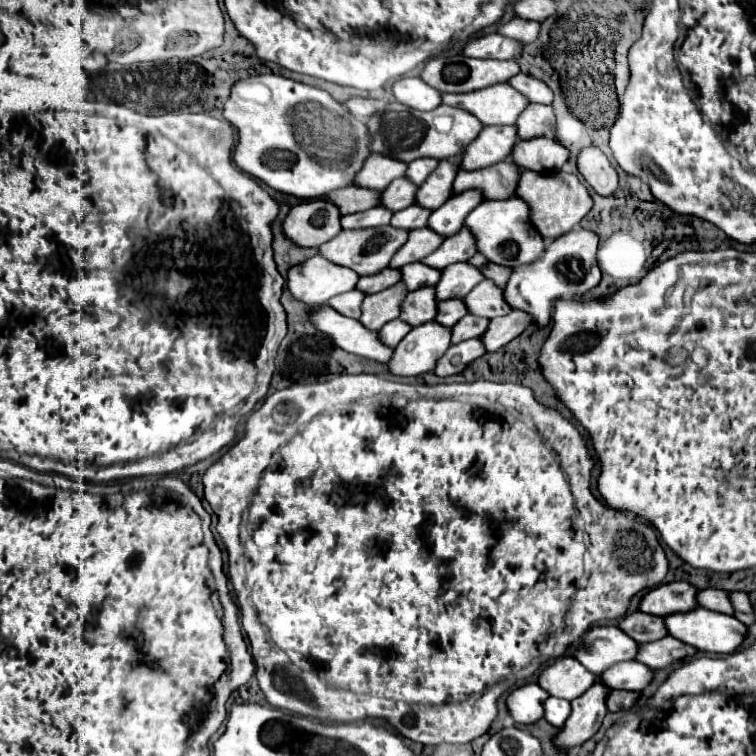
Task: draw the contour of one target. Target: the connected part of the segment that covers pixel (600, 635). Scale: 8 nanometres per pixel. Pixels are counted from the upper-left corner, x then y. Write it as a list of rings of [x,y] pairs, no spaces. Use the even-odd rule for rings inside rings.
[[[593,626],[575,648],[575,658],[595,676],[615,662],[633,660],[637,644],[617,626]]]

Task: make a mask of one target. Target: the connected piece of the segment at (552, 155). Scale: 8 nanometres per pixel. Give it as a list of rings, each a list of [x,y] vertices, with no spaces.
[[[531,138],[521,140],[511,150],[511,160],[523,168],[533,172],[545,172],[545,170],[559,170],[569,158],[567,148],[563,148],[553,138]]]

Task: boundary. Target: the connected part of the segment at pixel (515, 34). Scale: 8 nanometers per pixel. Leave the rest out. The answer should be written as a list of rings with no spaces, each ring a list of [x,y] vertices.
[[[513,18],[511,22],[501,24],[497,28],[497,34],[507,36],[507,38],[515,38],[525,46],[525,44],[533,42],[539,36],[539,26],[541,26],[539,22],[527,22],[523,18]]]

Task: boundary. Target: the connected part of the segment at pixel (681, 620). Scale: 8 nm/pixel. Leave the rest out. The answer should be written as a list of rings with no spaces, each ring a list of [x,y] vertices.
[[[697,606],[697,610],[689,610],[687,614],[669,614],[663,618],[665,622],[665,628],[669,632],[669,636],[681,640],[683,644],[689,644],[689,646],[695,646],[697,650],[703,650],[703,652],[713,652],[713,654],[729,654],[729,652],[735,652],[743,638],[745,638],[745,632],[747,628],[735,620],[733,616],[729,614],[719,614],[719,612],[711,612],[707,608],[701,608]]]

